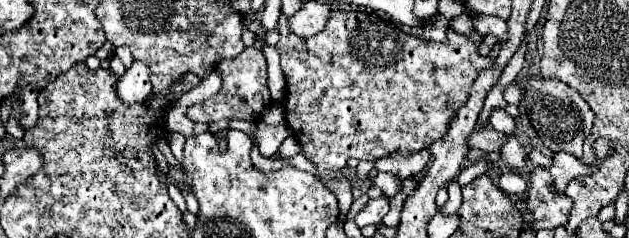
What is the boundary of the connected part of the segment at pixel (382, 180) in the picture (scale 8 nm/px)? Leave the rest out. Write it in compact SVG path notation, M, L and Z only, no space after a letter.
M379 172L375 176L375 186L383 190L383 194L387 198L391 198L395 192L399 192L399 186L401 186L401 178L399 176L393 176L393 174L385 174L385 172Z

